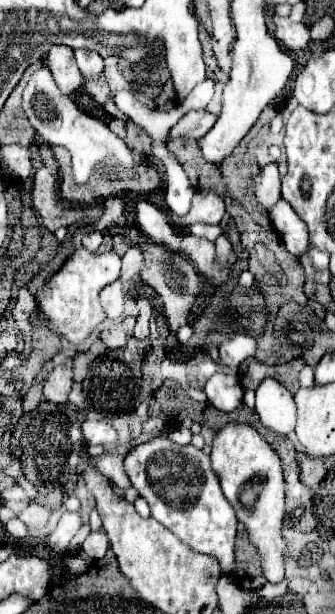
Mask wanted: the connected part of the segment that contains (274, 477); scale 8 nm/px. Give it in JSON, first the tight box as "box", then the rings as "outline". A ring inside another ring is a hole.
{"box":[211,423,285,583],"outline":[[[227,423],[215,433],[211,465],[221,479],[227,501],[237,511],[237,519],[249,531],[249,539],[259,549],[263,559],[263,573],[269,583],[281,583],[285,579],[285,539],[281,537],[285,493],[283,493],[283,469],[281,459],[273,447],[259,435],[257,429],[245,423]]]}

